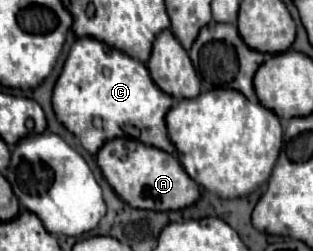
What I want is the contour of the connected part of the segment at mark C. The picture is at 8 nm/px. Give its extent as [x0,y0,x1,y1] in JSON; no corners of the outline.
[53,38,177,154]

